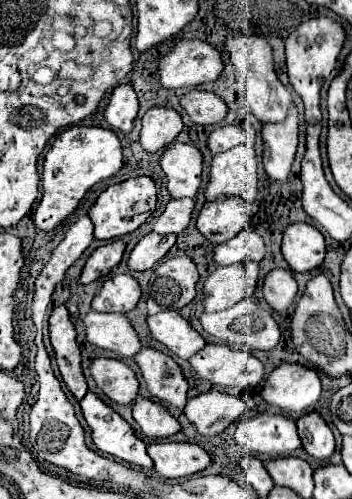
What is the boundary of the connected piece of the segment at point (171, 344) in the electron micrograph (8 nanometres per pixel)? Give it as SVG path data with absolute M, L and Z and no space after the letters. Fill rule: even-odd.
M161 311L147 323L151 335L181 359L191 359L205 347L205 339L177 311Z

